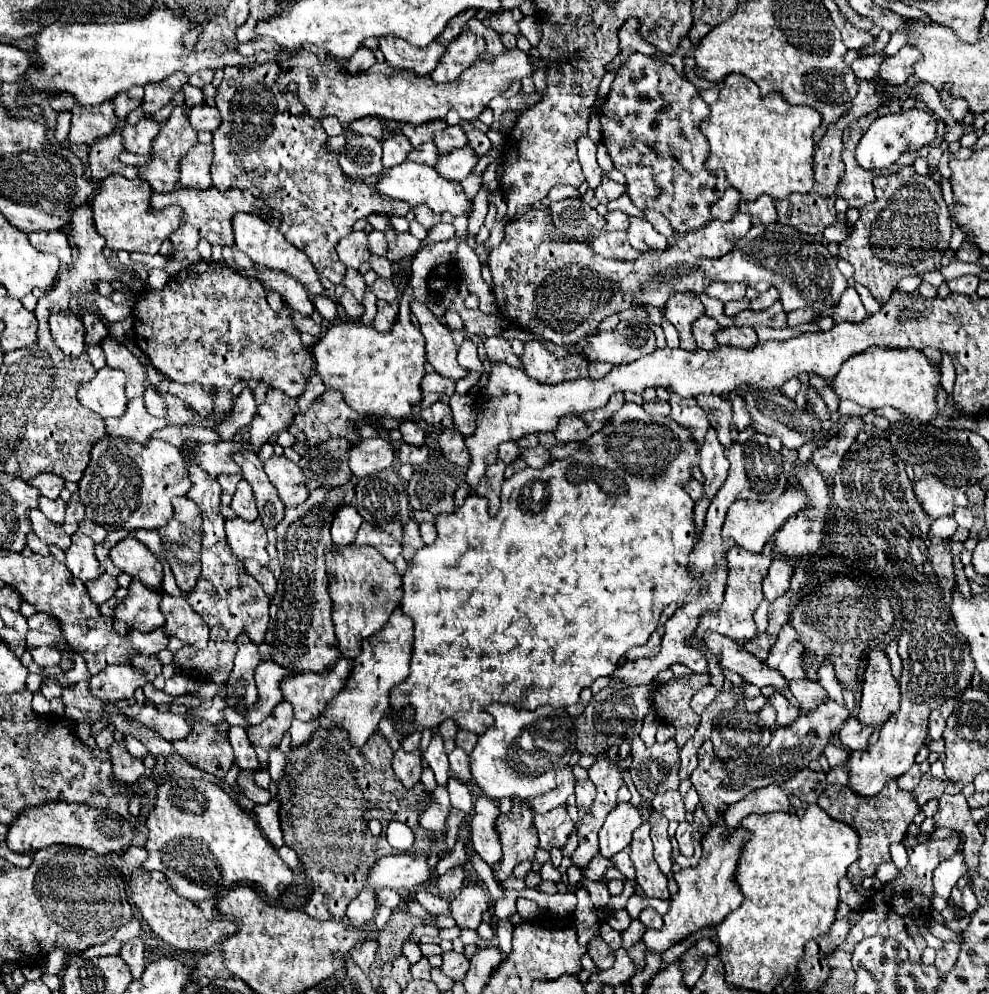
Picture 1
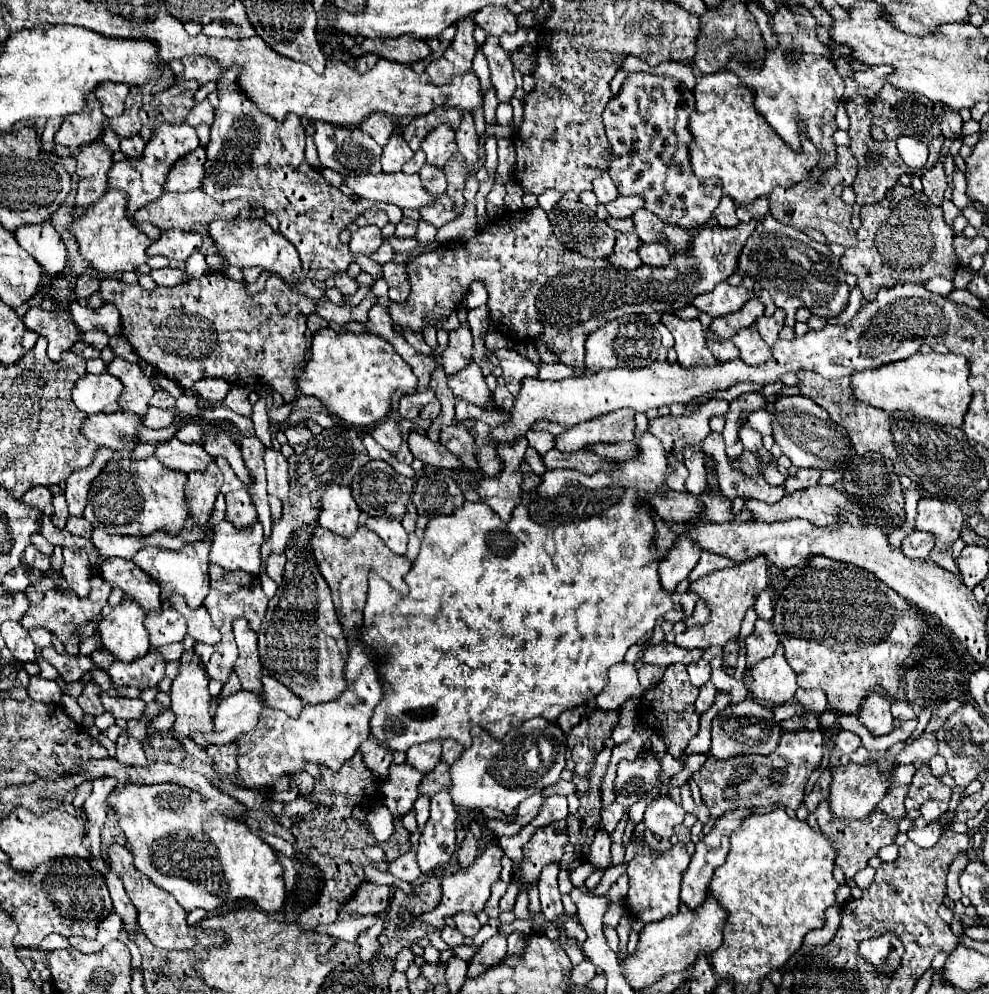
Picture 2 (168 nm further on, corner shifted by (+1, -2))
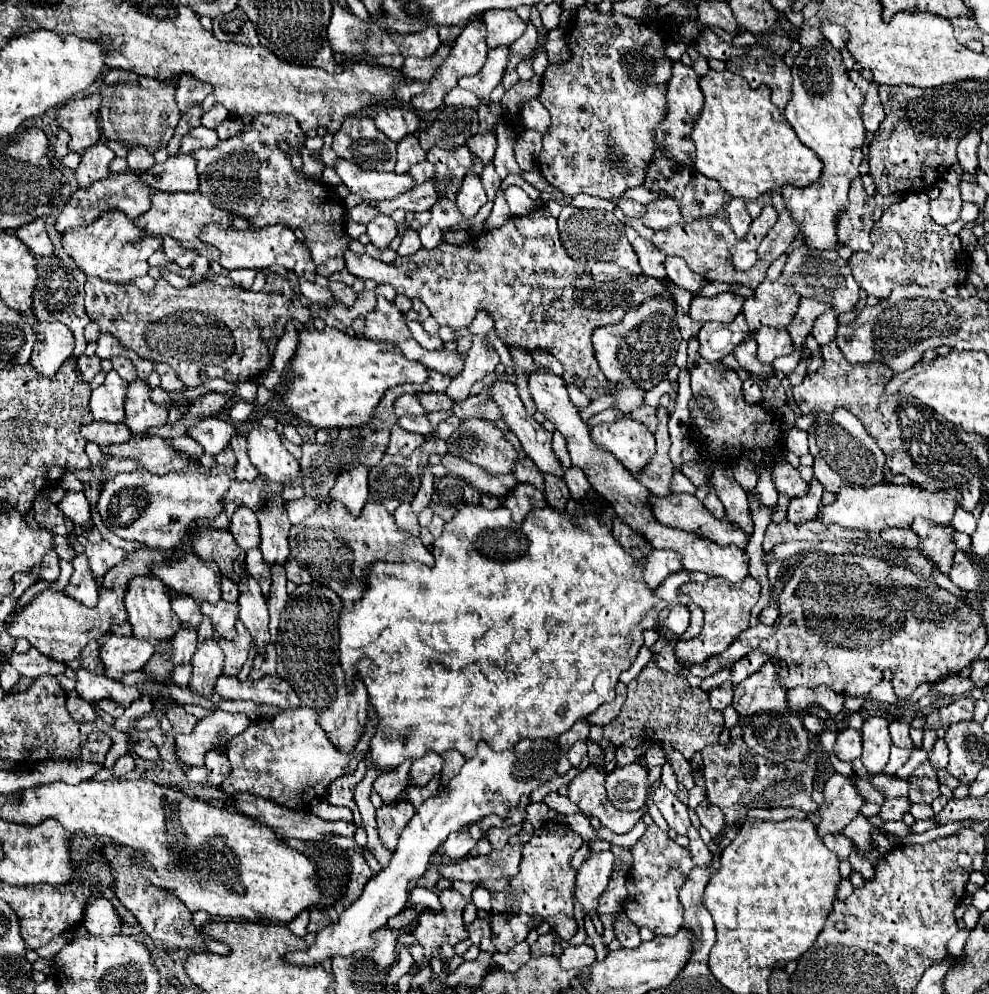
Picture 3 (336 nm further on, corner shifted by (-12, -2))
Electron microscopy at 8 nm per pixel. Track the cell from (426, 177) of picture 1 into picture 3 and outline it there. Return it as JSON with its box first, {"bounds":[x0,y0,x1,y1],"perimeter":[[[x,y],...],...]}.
{"bounds":[335,160,415,200],"perimeter":[[[337,160],[335,170],[343,184],[353,192],[363,196],[363,200],[387,200],[395,198],[403,192],[409,192],[415,182],[411,174],[397,174],[397,172],[378,172],[363,170],[351,162]]]}

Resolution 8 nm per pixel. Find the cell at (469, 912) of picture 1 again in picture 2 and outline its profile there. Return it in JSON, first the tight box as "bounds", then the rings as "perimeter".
{"bounds":[454,914,482,938],"perimeter":[[[456,914],[454,922],[456,922],[456,928],[460,930],[460,934],[470,936],[470,938],[476,936],[478,930],[482,928],[482,924],[478,922],[478,918],[474,914]]]}

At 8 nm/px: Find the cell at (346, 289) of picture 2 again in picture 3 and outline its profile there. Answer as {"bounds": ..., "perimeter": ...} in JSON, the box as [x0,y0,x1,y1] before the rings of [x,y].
{"bounds":[329,282,357,306],"perimeter":[[[331,282],[329,290],[333,292],[335,298],[339,298],[341,302],[345,302],[345,306],[353,306],[353,304],[355,304],[357,292],[355,292],[351,286],[347,286],[347,284],[343,284],[343,282]]]}

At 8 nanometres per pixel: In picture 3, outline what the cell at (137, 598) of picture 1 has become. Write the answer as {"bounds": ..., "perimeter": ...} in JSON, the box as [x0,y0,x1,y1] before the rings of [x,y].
{"bounds":[99,634,153,678],"perimeter":[[[107,634],[103,638],[99,656],[105,664],[105,676],[121,678],[123,672],[141,670],[149,658],[153,656],[153,644],[145,640],[137,640],[133,636],[117,636]]]}

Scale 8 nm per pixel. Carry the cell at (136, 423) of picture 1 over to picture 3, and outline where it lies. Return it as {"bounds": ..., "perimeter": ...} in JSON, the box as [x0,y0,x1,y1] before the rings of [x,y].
{"bounds":[81,422,131,444],"perimeter":[[[91,422],[81,426],[81,434],[95,444],[121,444],[131,438],[131,430],[125,426],[125,422],[113,424],[113,422]]]}

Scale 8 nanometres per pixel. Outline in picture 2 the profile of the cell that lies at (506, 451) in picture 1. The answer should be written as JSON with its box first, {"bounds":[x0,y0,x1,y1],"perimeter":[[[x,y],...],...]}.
{"bounds":[526,448,546,476],"perimeter":[[[528,448],[528,452],[526,452],[526,462],[530,464],[530,468],[532,468],[538,476],[544,474],[546,466],[544,466],[544,462],[542,462],[542,456],[540,456],[534,448]]]}

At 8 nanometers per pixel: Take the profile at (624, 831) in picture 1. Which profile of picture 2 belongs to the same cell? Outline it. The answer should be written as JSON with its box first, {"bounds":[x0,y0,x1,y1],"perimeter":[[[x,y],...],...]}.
{"bounds":[586,830,610,870],"perimeter":[[[602,830],[596,832],[596,838],[590,846],[586,862],[590,862],[596,870],[606,870],[610,866],[610,838]]]}

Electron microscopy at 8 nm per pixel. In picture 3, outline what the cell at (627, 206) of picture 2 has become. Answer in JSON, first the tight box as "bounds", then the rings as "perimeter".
{"bounds":[643,198,681,230],"perimeter":[[[661,198],[655,202],[649,202],[647,212],[643,214],[643,224],[659,230],[659,228],[667,228],[671,224],[679,224],[681,222],[681,214],[679,214],[679,204],[673,202],[671,198]]]}

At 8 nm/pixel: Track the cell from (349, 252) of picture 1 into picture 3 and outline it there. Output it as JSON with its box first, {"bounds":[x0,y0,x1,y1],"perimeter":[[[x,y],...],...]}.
{"bounds":[367,214,397,250],"perimeter":[[[379,214],[375,220],[367,224],[367,234],[371,238],[371,244],[377,246],[379,250],[389,248],[391,240],[397,236],[397,224],[393,222],[391,216]]]}

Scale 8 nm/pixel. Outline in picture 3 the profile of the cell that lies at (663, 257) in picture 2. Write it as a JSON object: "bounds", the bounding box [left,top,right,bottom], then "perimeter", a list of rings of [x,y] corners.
{"bounds":[665,256,705,292],"perimeter":[[[669,256],[669,258],[665,260],[665,270],[667,270],[667,278],[669,278],[675,286],[685,288],[685,290],[689,290],[689,292],[699,290],[701,284],[703,284],[703,280],[705,280],[705,278],[701,278],[701,274],[693,274],[693,270],[689,270],[689,266],[685,264],[683,258],[673,258],[673,256]]]}

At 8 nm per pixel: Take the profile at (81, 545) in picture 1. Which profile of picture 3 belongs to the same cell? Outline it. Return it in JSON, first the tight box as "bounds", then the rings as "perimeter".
{"bounds":[65,554,99,606],"perimeter":[[[79,554],[73,558],[73,576],[65,588],[65,594],[79,600],[85,606],[95,606],[99,598],[99,584],[93,578],[85,554]]]}

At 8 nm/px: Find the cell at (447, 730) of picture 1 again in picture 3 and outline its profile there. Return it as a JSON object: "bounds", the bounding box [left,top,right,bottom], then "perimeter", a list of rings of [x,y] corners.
{"bounds":[411,754,441,786],"perimeter":[[[425,754],[425,758],[419,758],[417,762],[411,764],[411,782],[417,784],[417,786],[423,786],[427,784],[435,774],[441,772],[441,756],[439,754]]]}

